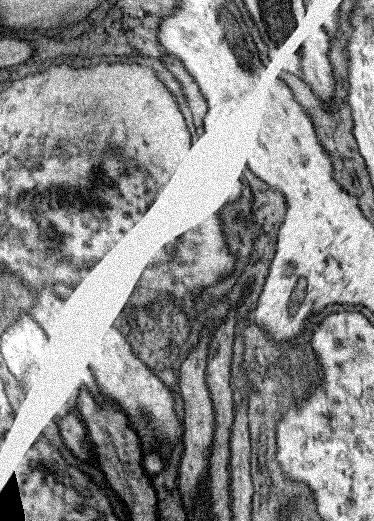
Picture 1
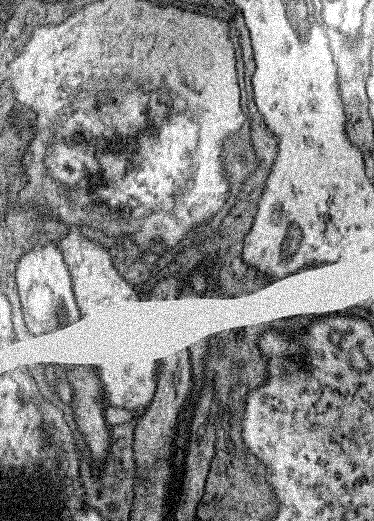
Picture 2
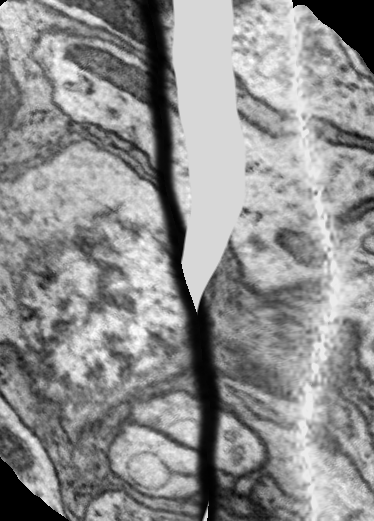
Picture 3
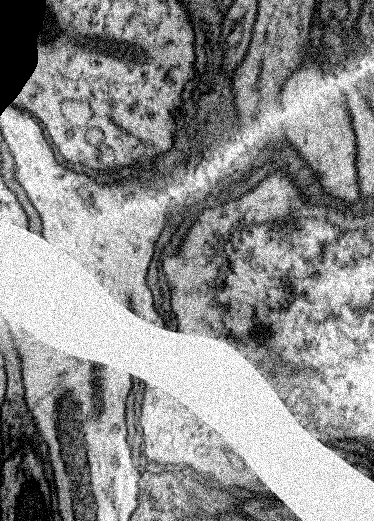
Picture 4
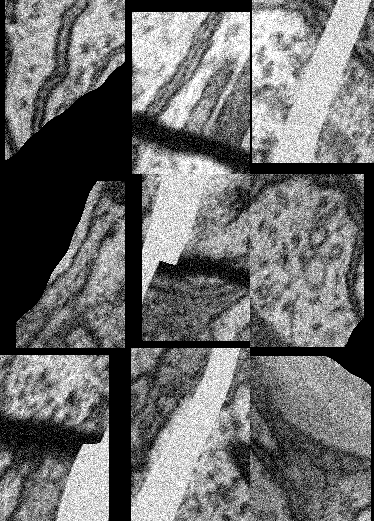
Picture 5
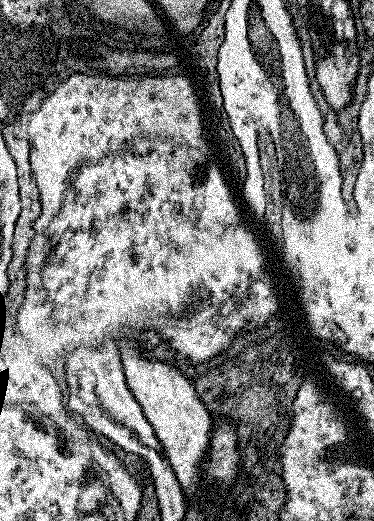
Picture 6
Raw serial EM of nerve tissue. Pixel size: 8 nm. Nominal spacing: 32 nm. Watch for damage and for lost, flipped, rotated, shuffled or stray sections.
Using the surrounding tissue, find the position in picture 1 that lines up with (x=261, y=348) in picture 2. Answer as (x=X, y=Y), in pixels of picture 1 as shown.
(x=275, y=372)

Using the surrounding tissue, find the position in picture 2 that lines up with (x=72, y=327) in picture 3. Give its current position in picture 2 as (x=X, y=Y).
(x=85, y=145)

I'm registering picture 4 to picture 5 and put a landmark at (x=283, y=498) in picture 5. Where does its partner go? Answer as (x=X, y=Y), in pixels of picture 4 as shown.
(x=200, y=473)

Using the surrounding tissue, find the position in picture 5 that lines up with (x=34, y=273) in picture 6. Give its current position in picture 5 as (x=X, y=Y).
(x=45, y=331)

